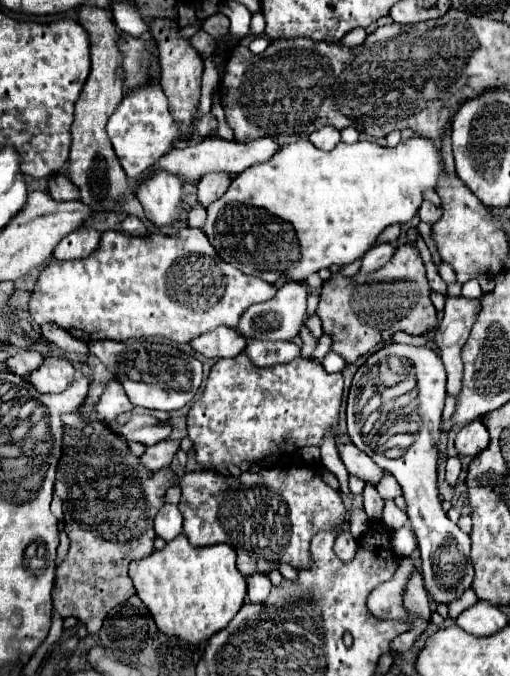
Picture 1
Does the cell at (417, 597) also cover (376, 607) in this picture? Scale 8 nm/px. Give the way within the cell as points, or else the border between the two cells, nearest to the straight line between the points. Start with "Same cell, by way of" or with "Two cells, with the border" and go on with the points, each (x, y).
Two cells, with the border (412, 618), (405, 607), (405, 603), (403, 603), (403, 597), (405, 597), (410, 578), (413, 577), (413, 573), (418, 571)

